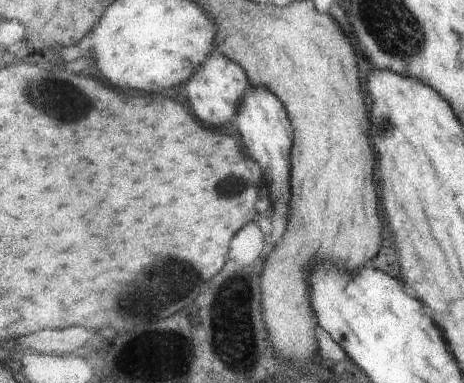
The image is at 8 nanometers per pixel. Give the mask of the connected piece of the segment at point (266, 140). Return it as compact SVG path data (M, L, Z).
M250 86L245 97L241 100L235 115L236 128L238 128L240 136L242 136L246 152L258 164L258 168L262 170L262 176L268 182L268 190L270 190L272 202L276 202L274 215L271 218L273 225L272 234L266 240L267 242L278 243L281 241L283 234L276 234L276 232L280 232L282 226L284 226L285 232L288 216L290 216L290 148L292 148L292 126L290 126L290 120L288 120L286 112L284 112L284 106L278 102L276 96L272 96L268 90L252 90L252 86Z

